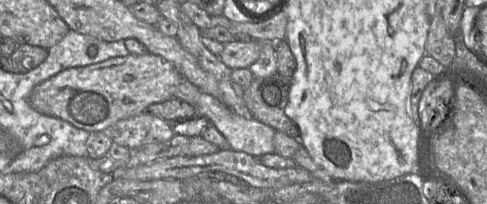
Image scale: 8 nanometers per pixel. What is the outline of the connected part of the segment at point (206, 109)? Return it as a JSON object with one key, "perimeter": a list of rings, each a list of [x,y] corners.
{"perimeter":[[[200,93],[195,105],[197,113],[213,123],[226,138],[227,146],[256,158],[274,153],[275,130],[253,117],[245,118],[233,112],[219,99]]]}

